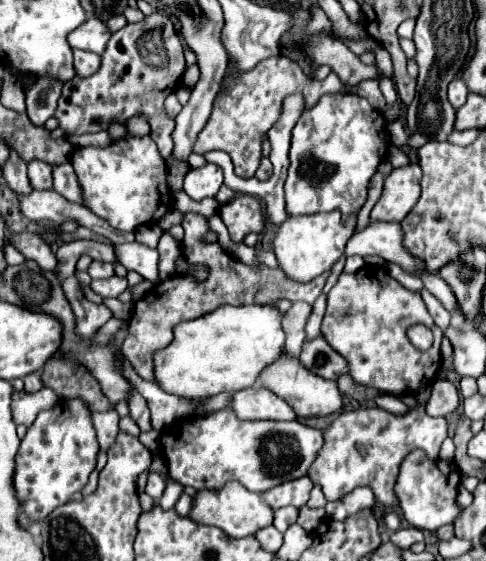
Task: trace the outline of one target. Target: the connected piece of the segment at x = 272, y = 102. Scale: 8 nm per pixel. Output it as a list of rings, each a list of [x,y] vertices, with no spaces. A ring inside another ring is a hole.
[[[274,56],[258,62],[252,70],[238,74],[236,80],[224,80],[222,90],[214,98],[212,114],[206,126],[200,130],[192,150],[196,154],[206,154],[208,150],[224,150],[230,154],[234,162],[234,174],[240,178],[252,178],[262,160],[262,142],[268,138],[268,130],[280,116],[282,100],[292,92],[304,92],[308,108],[310,104],[316,104],[324,92],[352,92],[356,96],[366,98],[378,112],[382,112],[386,106],[376,80],[364,80],[348,88],[340,82],[340,78],[334,72],[331,72],[324,80],[312,82],[306,76],[302,76],[300,68],[296,68],[292,60]]]

